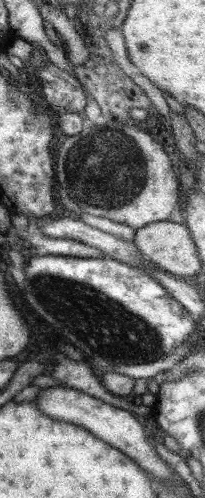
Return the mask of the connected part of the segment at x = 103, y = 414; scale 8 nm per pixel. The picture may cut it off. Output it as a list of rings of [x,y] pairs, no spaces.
[[[49,387],[39,391],[36,398],[32,401],[43,414],[51,418],[59,418],[65,422],[71,422],[82,426],[85,430],[91,431],[91,434],[99,434],[103,442],[111,442],[111,446],[117,446],[119,450],[125,450],[131,454],[131,458],[139,463],[149,475],[153,475],[161,480],[171,480],[171,470],[167,464],[155,454],[153,446],[149,444],[149,436],[145,438],[145,426],[127,410],[121,410],[121,407],[111,406],[111,403],[103,402],[103,399],[95,398],[94,395],[65,387]]]

